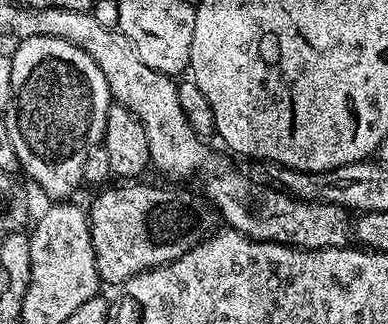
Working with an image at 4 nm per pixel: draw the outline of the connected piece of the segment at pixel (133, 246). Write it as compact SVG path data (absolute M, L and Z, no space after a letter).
M119 184L116 190L100 189L96 193L100 194L89 205L91 243L97 260L99 280L103 284L122 284L141 272L152 270L154 266L163 266L177 260L216 229L217 215L202 197L194 198L187 190L170 190L167 186L133 185L137 184Z

